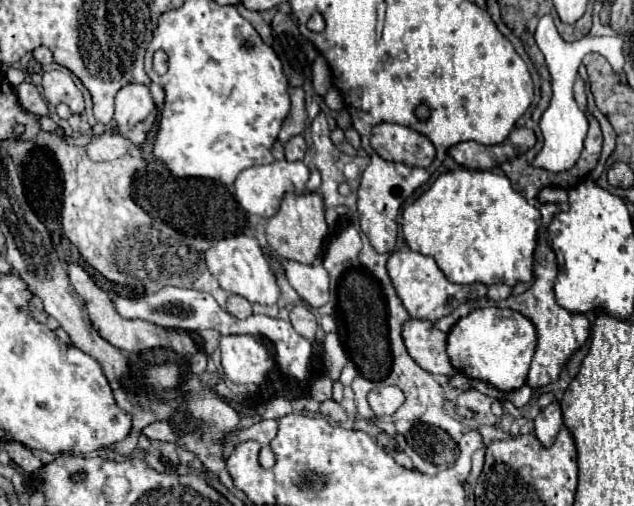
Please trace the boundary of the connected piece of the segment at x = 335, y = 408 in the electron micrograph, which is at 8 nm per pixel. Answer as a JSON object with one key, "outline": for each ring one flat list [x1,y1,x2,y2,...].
{"outline":[[328,399,328,401,324,401,324,403,320,405,320,413,326,415,326,417,330,417,330,419,336,421,336,423,344,423,344,421,348,419,346,411,344,411,336,401,332,401,332,399]]}

